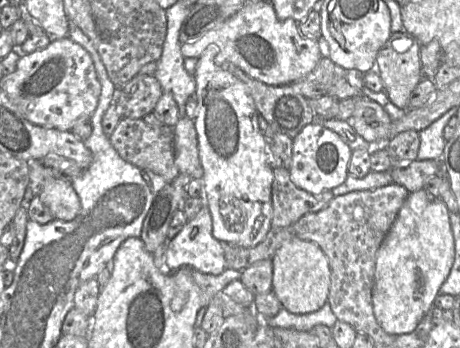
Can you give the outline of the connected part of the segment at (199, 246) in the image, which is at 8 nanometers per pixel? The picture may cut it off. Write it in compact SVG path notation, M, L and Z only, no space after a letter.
M206 200L197 215L187 221L178 234L168 241L165 255L167 272L185 267L204 274L220 275L226 268L224 250L221 243L212 235L212 218Z

